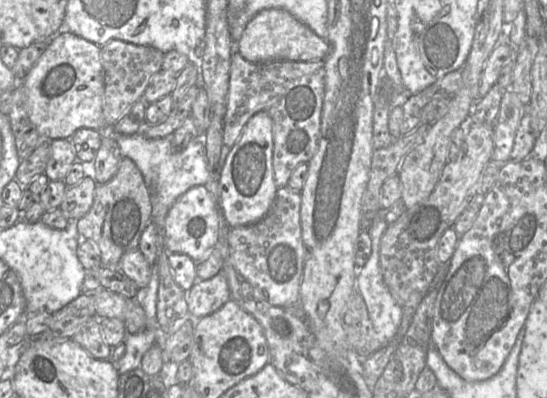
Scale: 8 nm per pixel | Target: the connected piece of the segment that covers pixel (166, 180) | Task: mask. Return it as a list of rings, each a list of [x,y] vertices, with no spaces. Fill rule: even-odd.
[[[113,128],[103,134],[111,134],[117,142],[123,157],[131,159],[141,171],[144,180],[154,194],[152,207],[152,222],[158,231],[162,232],[162,247],[165,248],[164,225],[166,215],[174,202],[193,186],[205,185],[210,172],[207,166],[205,150],[205,134],[192,139],[181,151],[176,151],[172,145],[171,137],[150,139],[143,133],[122,135]]]

